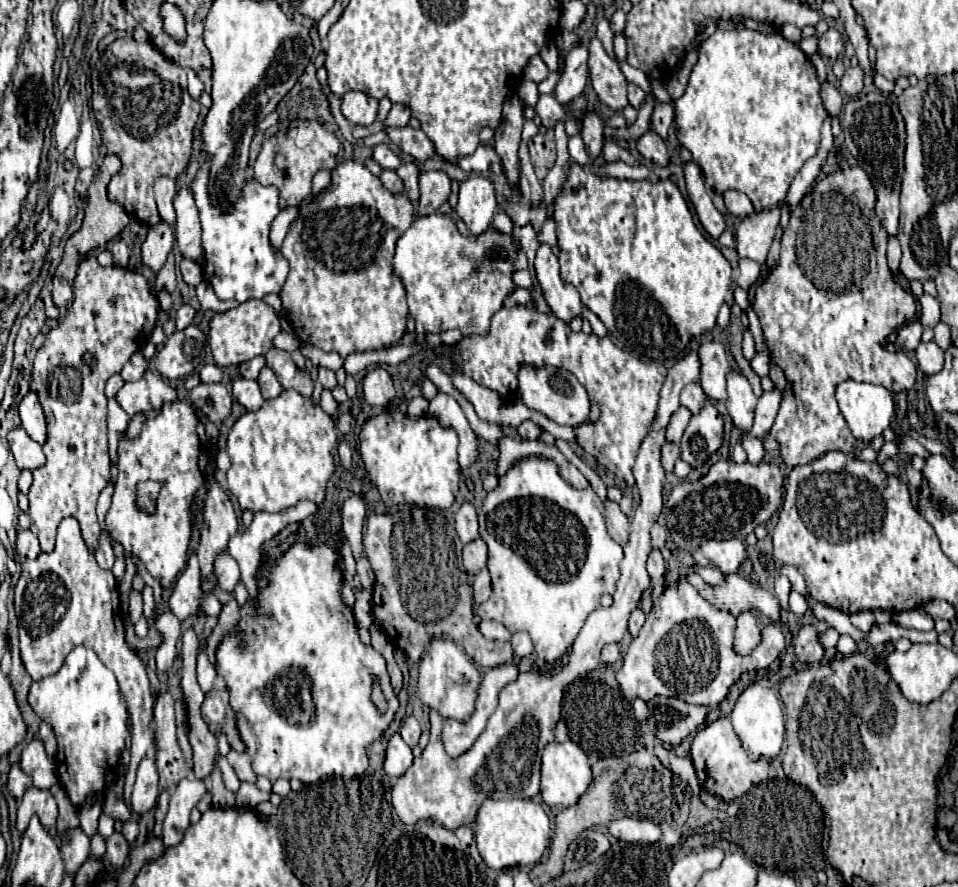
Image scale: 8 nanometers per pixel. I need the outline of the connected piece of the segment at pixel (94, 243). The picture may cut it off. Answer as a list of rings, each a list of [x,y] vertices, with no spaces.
[[[106,155],[104,157],[104,163],[102,167],[98,169],[92,185],[88,187],[88,197],[86,197],[86,215],[84,215],[84,221],[82,221],[82,227],[74,233],[74,237],[68,239],[66,243],[66,249],[64,249],[64,257],[60,261],[60,265],[56,267],[56,273],[54,273],[54,287],[52,287],[52,301],[58,309],[64,309],[72,303],[72,281],[76,277],[76,269],[78,269],[78,263],[80,259],[96,249],[96,247],[104,247],[112,237],[116,237],[128,223],[130,223],[130,215],[124,211],[124,207],[120,207],[118,203],[112,203],[108,197],[106,197],[106,187],[108,187],[108,181],[112,179],[112,175],[116,175],[120,169],[120,159],[116,155]]]

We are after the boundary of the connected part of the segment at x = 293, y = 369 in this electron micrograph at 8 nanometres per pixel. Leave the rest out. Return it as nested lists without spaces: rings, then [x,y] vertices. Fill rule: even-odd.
[[[272,347],[266,353],[266,365],[274,371],[274,375],[278,377],[278,381],[284,389],[294,389],[294,391],[302,393],[304,397],[312,395],[314,381],[312,381],[310,373],[298,369],[288,351],[280,351],[280,349]]]

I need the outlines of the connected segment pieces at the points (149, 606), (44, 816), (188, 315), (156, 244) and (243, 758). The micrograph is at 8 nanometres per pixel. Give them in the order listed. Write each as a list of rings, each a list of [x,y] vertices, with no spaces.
[[[144,587],[141,592],[143,598],[143,616],[150,621],[154,615],[154,594],[150,587]]]
[[[30,787],[30,789],[24,793],[22,803],[18,801],[16,827],[18,827],[20,833],[26,831],[28,821],[30,821],[32,815],[38,815],[38,817],[40,817],[40,823],[42,823],[44,829],[54,827],[56,817],[58,817],[58,807],[56,807],[56,801],[54,801],[54,797],[50,795],[48,789]]]
[[[182,305],[178,311],[176,311],[176,319],[174,319],[174,323],[176,323],[176,329],[178,331],[182,331],[182,329],[186,329],[190,323],[192,323],[192,317],[194,317],[194,309],[190,307],[190,305]]]
[[[160,221],[148,231],[146,241],[142,243],[142,263],[150,267],[154,273],[158,273],[164,267],[172,247],[174,247],[174,231],[164,221]]]
[[[230,751],[228,753],[228,763],[234,769],[234,773],[238,775],[240,781],[248,781],[248,783],[256,783],[256,773],[252,771],[252,759],[248,753],[236,753]]]

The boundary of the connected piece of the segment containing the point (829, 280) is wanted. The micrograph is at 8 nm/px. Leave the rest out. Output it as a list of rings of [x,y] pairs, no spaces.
[[[850,169],[830,173],[818,181],[790,215],[790,249],[780,249],[778,265],[770,271],[768,279],[756,287],[754,311],[764,331],[770,363],[782,367],[788,379],[786,395],[770,429],[770,435],[780,445],[780,457],[788,467],[806,465],[828,451],[856,451],[856,439],[848,431],[834,397],[838,383],[854,379],[882,385],[892,393],[900,393],[908,391],[916,379],[916,367],[906,353],[888,353],[880,345],[896,327],[916,317],[918,303],[912,293],[904,291],[894,281],[892,271],[886,265],[888,235],[874,213],[874,187],[870,185],[860,189],[862,191],[850,189]]]

